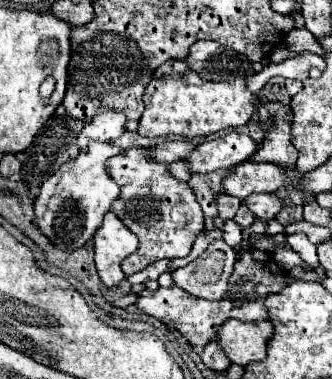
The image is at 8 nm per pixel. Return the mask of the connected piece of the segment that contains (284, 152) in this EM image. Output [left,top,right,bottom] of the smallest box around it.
[249,103,298,167]

